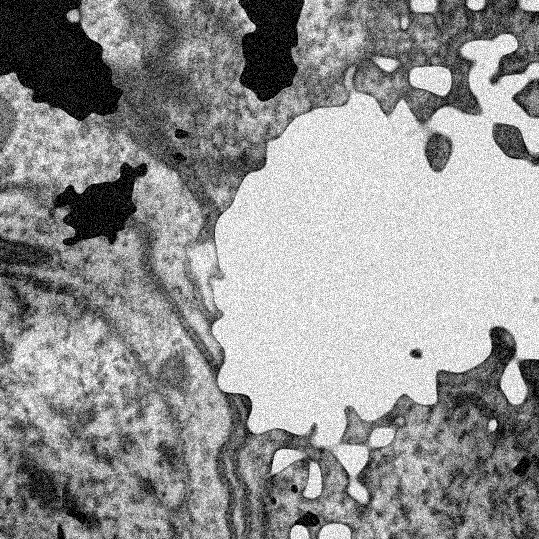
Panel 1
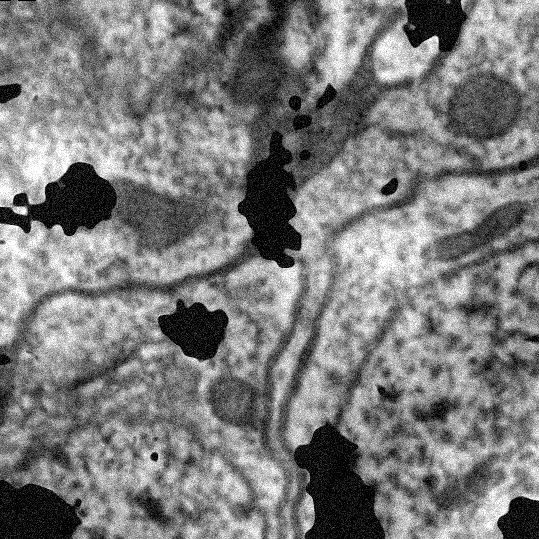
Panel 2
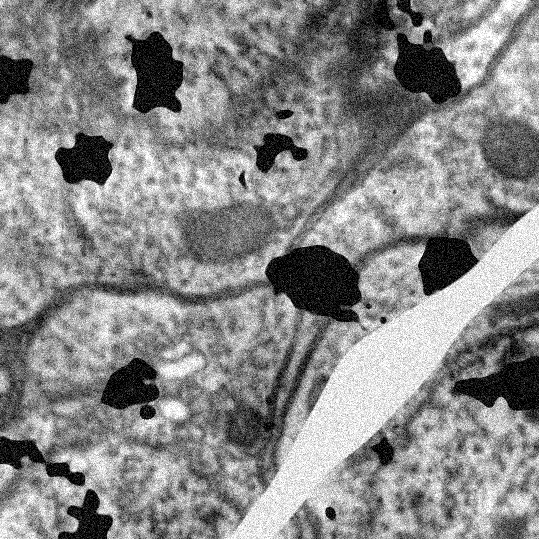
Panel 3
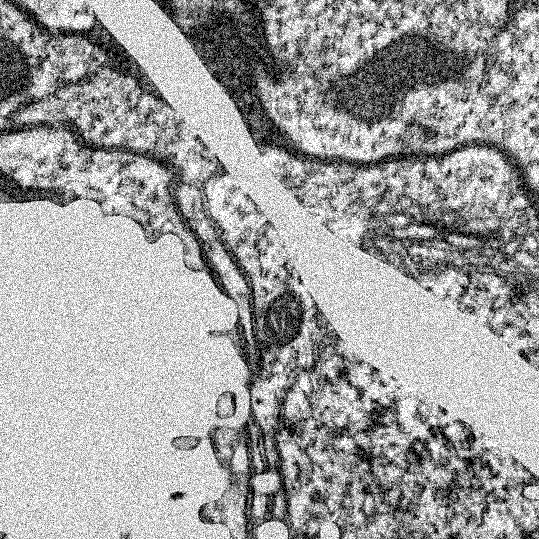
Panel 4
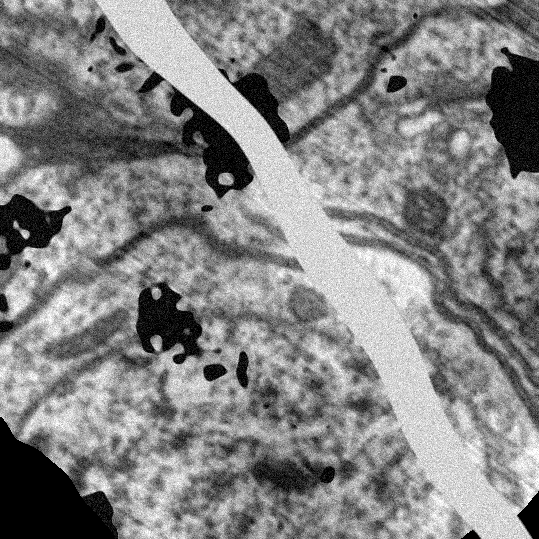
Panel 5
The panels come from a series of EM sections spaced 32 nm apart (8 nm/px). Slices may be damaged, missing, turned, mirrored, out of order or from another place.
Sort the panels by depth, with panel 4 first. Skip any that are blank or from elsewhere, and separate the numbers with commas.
4, 2, 1, 5, 3

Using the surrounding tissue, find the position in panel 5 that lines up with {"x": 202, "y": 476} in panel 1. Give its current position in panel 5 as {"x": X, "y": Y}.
{"x": 435, "y": 333}

